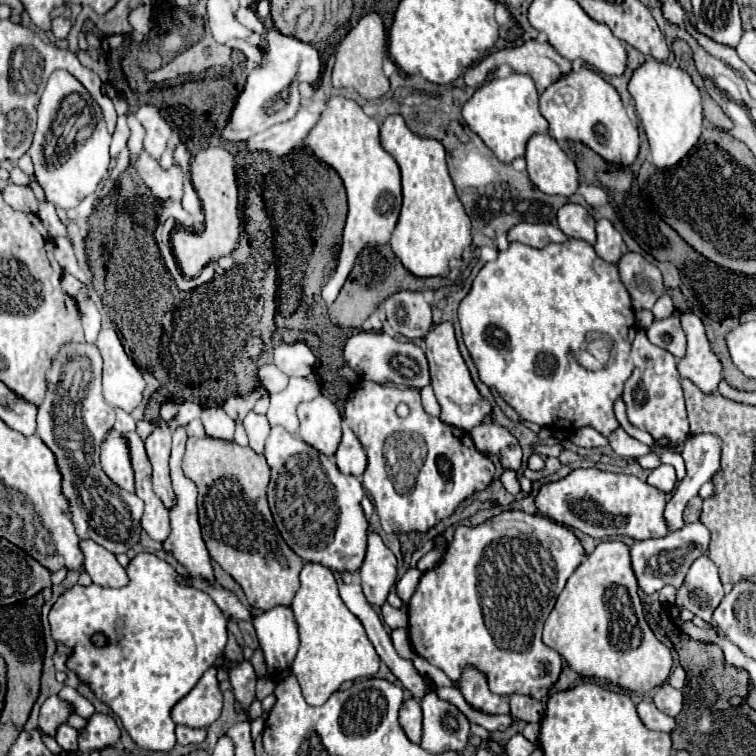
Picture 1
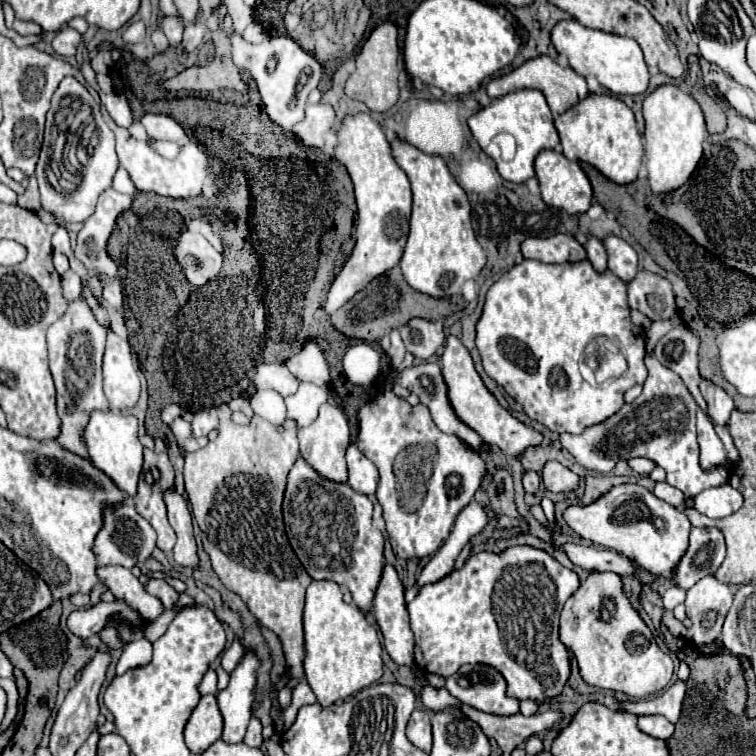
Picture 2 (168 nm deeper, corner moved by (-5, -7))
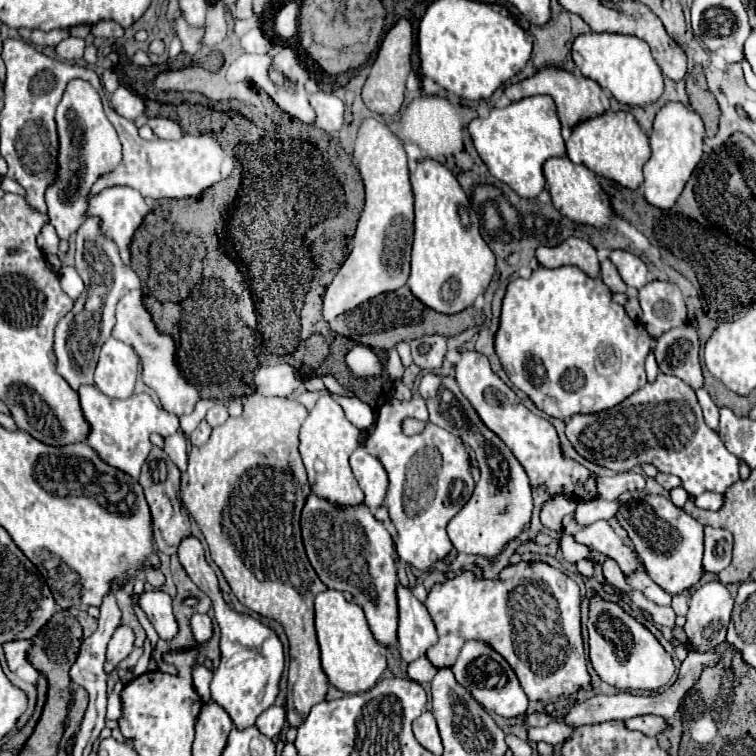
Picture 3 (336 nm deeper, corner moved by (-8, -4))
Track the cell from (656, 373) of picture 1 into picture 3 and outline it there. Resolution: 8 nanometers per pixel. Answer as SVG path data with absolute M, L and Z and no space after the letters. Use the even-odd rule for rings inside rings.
M660 372L654 384L646 384L610 410L574 416L566 424L566 438L588 462L614 472L628 472L636 464L654 464L660 472L678 476L694 498L706 490L724 494L740 480L738 458L704 424L694 390L672 374Z

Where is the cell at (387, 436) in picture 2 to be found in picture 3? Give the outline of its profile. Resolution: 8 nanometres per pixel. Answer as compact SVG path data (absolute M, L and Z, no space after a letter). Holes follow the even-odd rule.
M414 396L410 402L390 400L382 404L364 446L372 456L382 462L390 478L384 504L398 532L396 552L400 560L408 562L418 570L428 570L434 562L450 554L452 542L446 534L446 524L452 520L452 516L456 516L456 512L470 500L474 492L470 454L464 442L456 434L432 424L428 420L424 400L420 396ZM406 416L424 420L424 432L408 438L400 426L402 418Z

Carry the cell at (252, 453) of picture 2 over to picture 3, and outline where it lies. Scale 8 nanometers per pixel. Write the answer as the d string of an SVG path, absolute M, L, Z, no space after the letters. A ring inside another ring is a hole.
M260 394L244 396L242 416L228 418L222 426L212 430L212 436L206 444L194 446L190 450L185 473L187 482L181 487L182 502L200 526L208 542L210 556L222 570L236 598L252 612L282 624L288 636L290 666L286 714L290 726L300 726L310 708L326 698L328 690L328 680L320 666L320 650L314 632L314 598L326 586L310 566L300 536L300 510L306 500L306 490L310 490L304 464L298 454L298 430L306 416L308 410L290 398L266 398Z

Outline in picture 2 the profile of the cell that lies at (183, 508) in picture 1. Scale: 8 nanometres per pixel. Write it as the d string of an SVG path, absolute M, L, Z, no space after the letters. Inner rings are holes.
M201 409L199 413L195 413L193 419L193 435L207 435L213 429L217 429L219 419L217 419L217 409Z

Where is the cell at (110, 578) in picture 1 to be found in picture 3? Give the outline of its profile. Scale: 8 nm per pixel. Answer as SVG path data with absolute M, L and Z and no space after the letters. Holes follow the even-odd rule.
M144 590L138 596L138 606L144 610L152 626L156 628L158 636L164 640L174 638L178 632L178 624L172 614L172 596L166 594L164 590Z

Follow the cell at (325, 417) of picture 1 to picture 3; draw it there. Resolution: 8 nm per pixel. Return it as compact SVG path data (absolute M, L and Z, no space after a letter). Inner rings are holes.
M330 394L320 396L300 428L300 456L304 460L312 492L342 506L360 504L364 500L364 492L348 464L350 454L358 448L358 436L360 430L344 416L344 410L330 398Z

